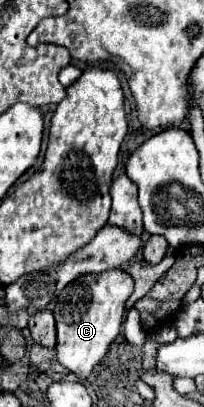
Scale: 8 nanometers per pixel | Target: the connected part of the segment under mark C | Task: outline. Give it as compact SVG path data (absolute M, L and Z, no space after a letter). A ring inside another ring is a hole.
M105 270L101 274L83 274L61 290L53 316L57 322L57 360L73 374L87 378L89 372L105 356L109 344L117 338L125 302L133 292L133 278L123 270Z

